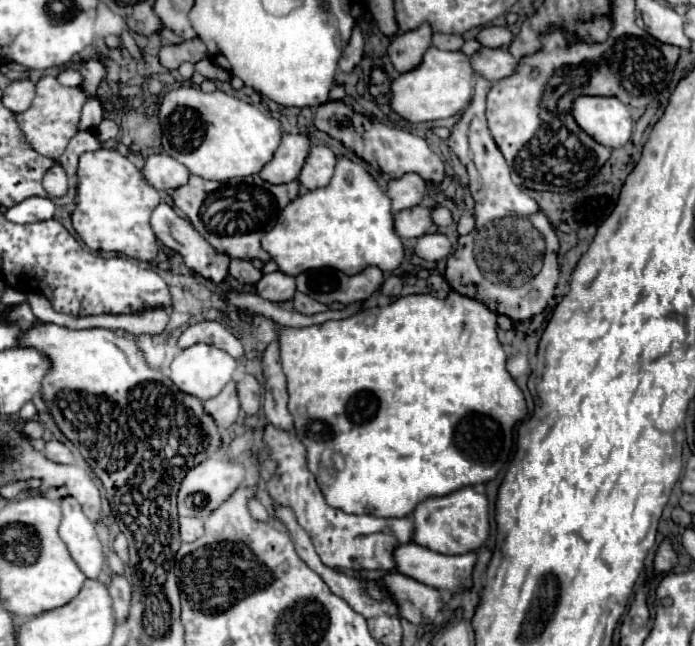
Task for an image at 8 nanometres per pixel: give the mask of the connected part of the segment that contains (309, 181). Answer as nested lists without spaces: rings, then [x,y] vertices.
[[[313,146],[311,154],[299,174],[299,182],[307,190],[317,190],[329,184],[335,170],[335,154],[327,146]]]

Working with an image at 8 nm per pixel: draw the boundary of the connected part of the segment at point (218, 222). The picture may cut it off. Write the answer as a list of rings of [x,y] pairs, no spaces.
[[[257,174],[245,178],[231,178],[225,182],[191,176],[191,180],[185,186],[179,186],[173,192],[173,202],[219,252],[227,252],[231,258],[269,262],[269,254],[261,248],[261,238],[265,232],[273,230],[283,208],[297,196],[299,196],[297,180],[275,186],[265,182]]]

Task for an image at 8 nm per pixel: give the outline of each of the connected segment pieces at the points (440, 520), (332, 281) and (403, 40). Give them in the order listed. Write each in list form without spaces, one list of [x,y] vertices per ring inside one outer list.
[[[471,486],[455,490],[453,494],[429,498],[421,502],[415,512],[413,542],[441,554],[465,554],[475,552],[489,538],[489,500],[485,494],[475,492]]]
[[[369,266],[357,276],[347,276],[331,268],[309,270],[297,276],[297,290],[323,304],[353,304],[367,300],[373,292],[377,292],[381,284],[383,272],[377,266]]]
[[[425,22],[417,30],[393,36],[389,44],[389,56],[397,72],[405,74],[421,64],[425,50],[431,46],[431,26]]]

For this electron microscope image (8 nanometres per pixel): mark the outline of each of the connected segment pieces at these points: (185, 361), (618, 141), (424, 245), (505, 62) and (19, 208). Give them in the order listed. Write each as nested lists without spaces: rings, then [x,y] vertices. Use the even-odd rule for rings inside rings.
[[[199,342],[199,344],[193,344],[193,346],[181,350],[175,356],[175,360],[171,364],[171,376],[169,378],[173,380],[173,384],[179,390],[193,394],[199,400],[209,400],[223,390],[223,386],[231,380],[235,368],[237,368],[237,360],[233,356],[229,356],[225,350],[219,350],[215,346]]]
[[[577,98],[573,106],[577,124],[599,144],[621,148],[631,138],[631,112],[617,98]]]
[[[425,234],[417,240],[417,256],[425,260],[441,260],[447,258],[453,250],[451,240],[445,234]]]
[[[481,48],[479,52],[475,52],[471,56],[471,64],[473,64],[475,72],[479,72],[487,80],[495,82],[495,80],[515,74],[519,60],[513,58],[509,54],[509,50],[505,50],[505,48],[497,48],[497,50],[495,48]]]
[[[27,198],[13,208],[5,212],[5,218],[15,222],[15,224],[27,224],[27,222],[41,222],[41,220],[51,220],[55,212],[55,206],[49,198]]]

